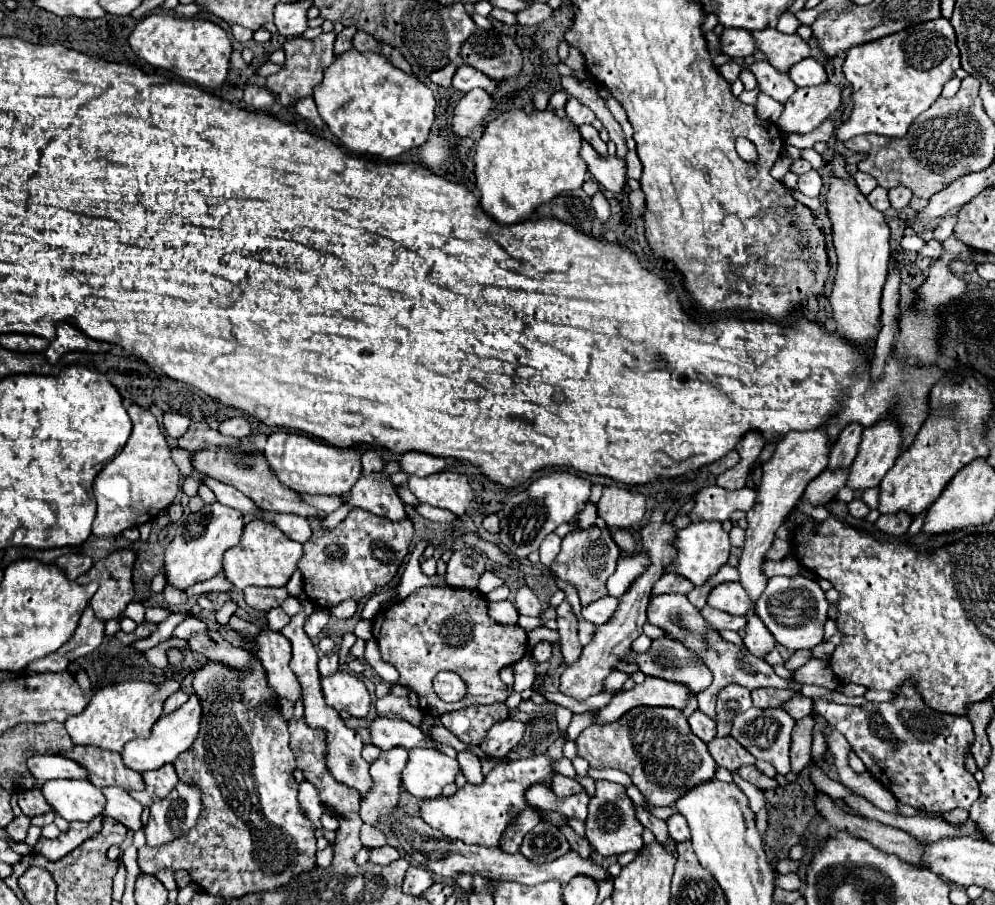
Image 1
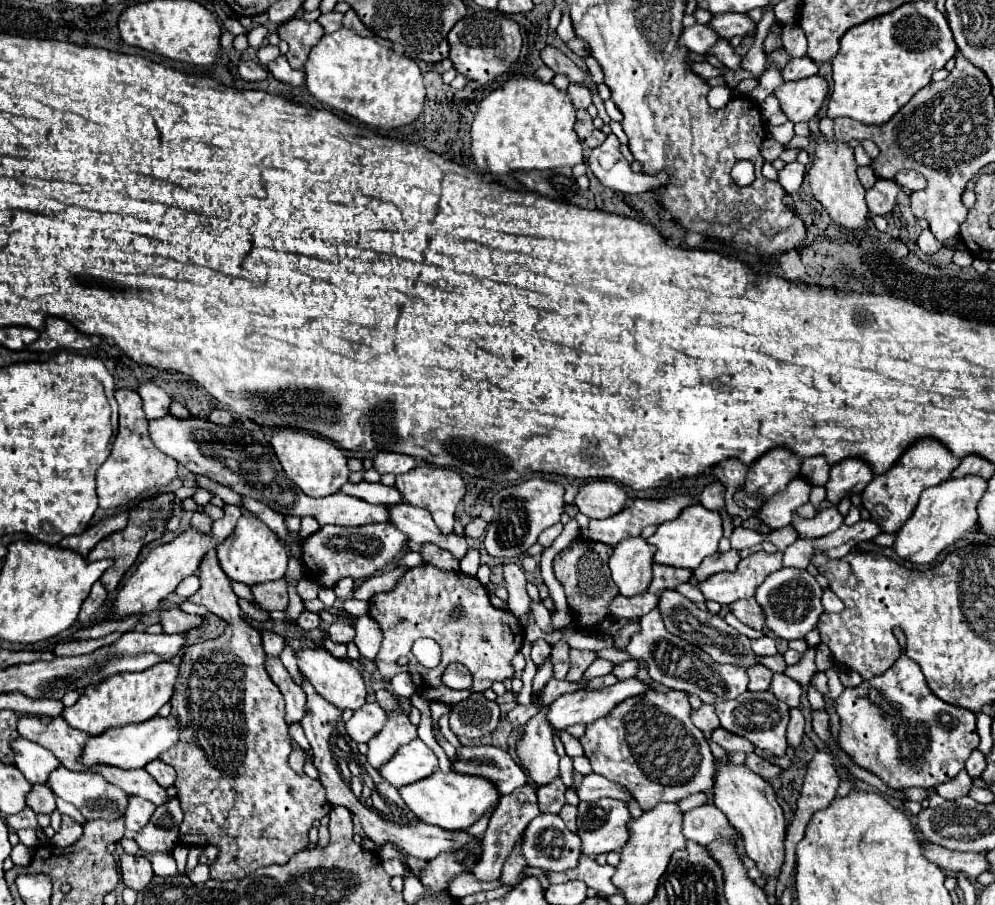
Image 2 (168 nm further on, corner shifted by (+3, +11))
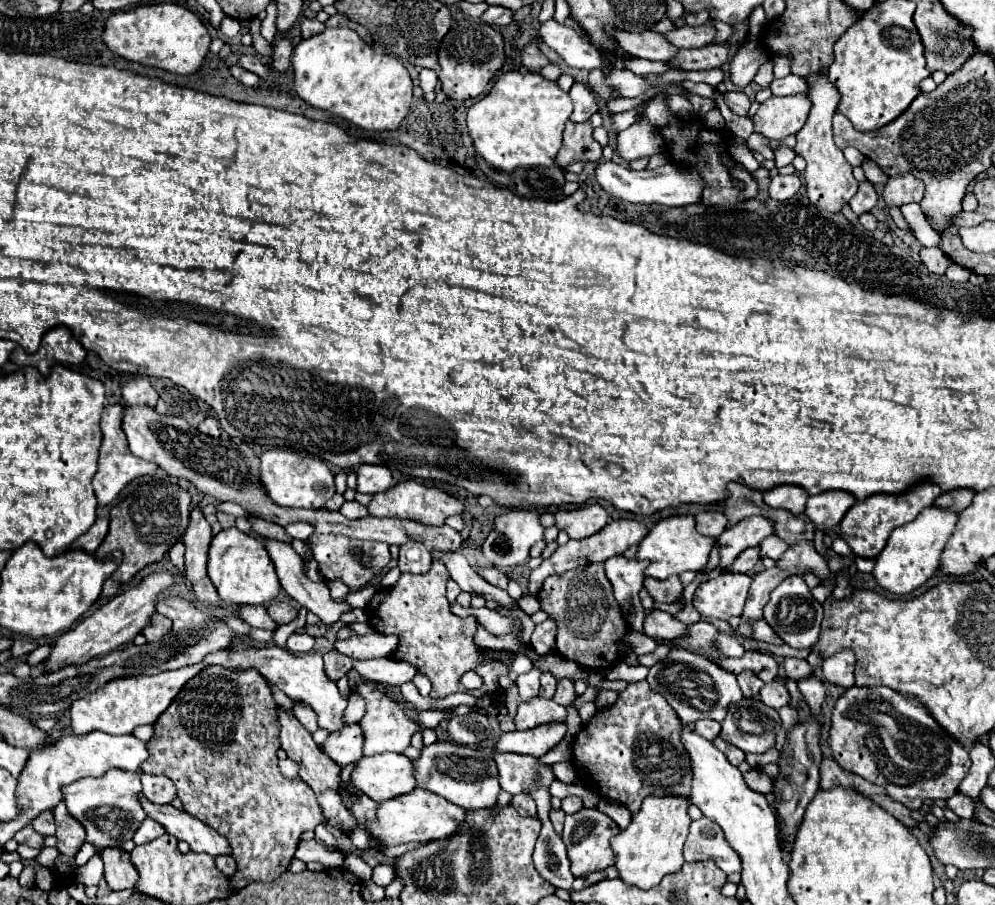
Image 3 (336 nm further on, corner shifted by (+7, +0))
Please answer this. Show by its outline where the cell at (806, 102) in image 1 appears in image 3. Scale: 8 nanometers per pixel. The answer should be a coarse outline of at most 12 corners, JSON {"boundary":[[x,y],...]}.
{"boundary":[[804,93],[770,97],[752,115],[754,131],[776,141],[804,127]]}

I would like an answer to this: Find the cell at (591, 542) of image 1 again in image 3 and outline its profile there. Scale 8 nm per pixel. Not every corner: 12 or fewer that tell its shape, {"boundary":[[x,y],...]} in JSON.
{"boundary":[[604,563],[544,581],[562,657],[616,663],[628,625]]}

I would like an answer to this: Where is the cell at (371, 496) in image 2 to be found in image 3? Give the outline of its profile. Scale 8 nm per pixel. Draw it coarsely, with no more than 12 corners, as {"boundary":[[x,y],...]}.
{"boundary":[[346,501],[340,513],[350,519],[362,519],[368,513],[358,501]]}

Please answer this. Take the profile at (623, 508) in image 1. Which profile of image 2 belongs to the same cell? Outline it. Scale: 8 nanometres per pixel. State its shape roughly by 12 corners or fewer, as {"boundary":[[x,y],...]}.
{"boundary":[[608,480],[580,486],[574,504],[588,518],[610,518],[626,492]]}

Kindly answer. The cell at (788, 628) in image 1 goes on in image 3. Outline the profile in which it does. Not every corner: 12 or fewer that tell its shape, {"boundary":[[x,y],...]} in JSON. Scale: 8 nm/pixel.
{"boundary":[[800,575],[770,593],[764,621],[784,643],[818,639],[822,605]]}

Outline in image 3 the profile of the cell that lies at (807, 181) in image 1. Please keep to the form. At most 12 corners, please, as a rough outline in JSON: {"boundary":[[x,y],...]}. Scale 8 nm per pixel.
{"boundary":[[770,177],[770,197],[786,201],[800,189],[800,177]]}

